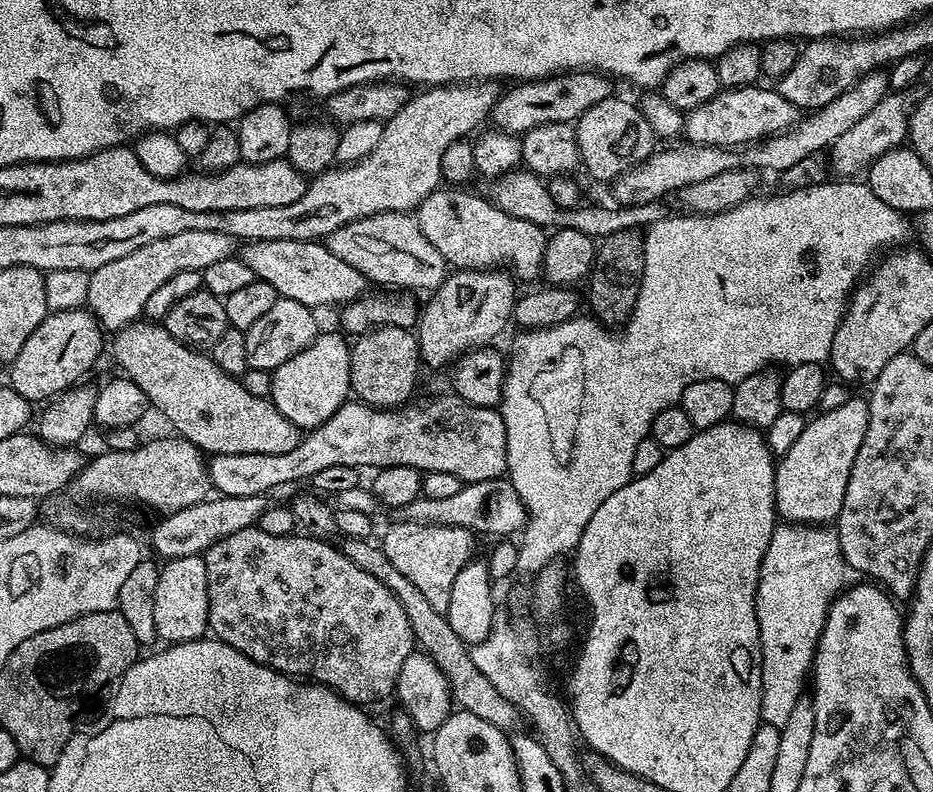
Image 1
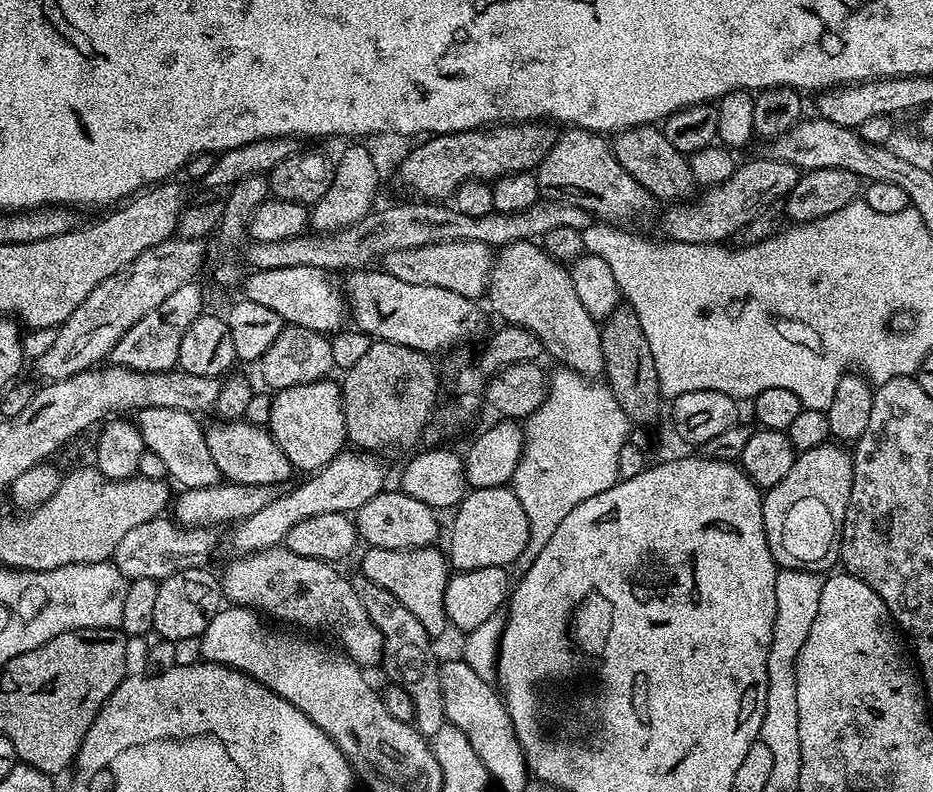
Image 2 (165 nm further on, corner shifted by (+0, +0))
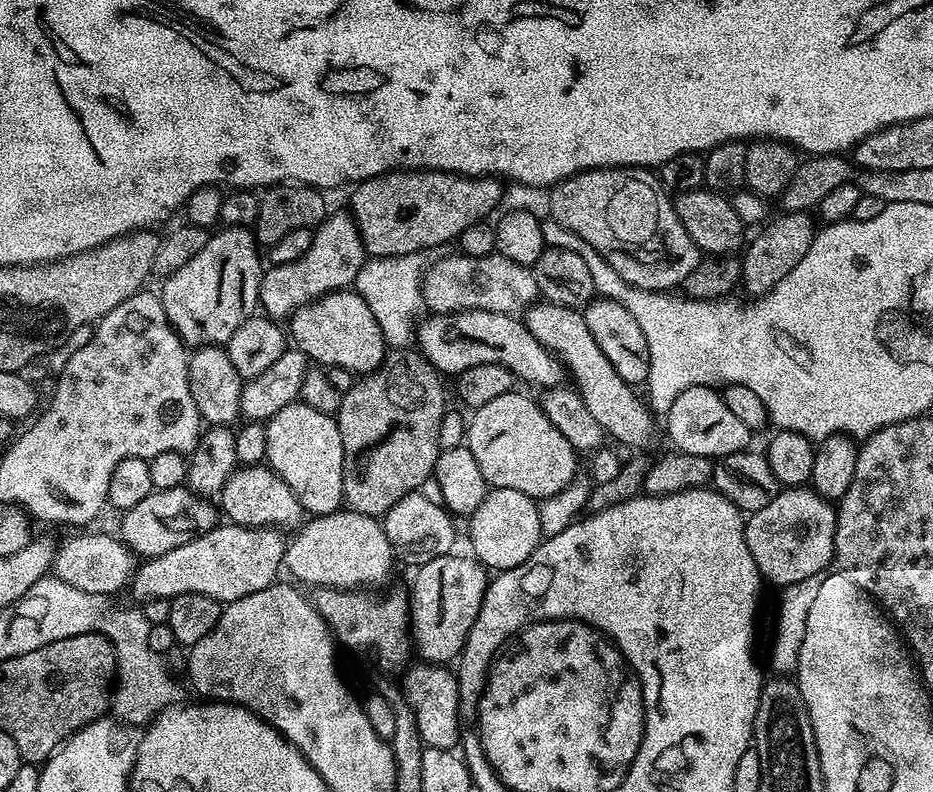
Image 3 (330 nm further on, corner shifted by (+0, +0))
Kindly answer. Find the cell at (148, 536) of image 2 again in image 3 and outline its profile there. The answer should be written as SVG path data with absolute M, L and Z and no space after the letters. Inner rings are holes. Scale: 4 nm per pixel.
M115 535L112 536L72 536L56 548L54 575L56 579L86 590L86 594L111 597L112 592L127 589L136 574L138 557Z

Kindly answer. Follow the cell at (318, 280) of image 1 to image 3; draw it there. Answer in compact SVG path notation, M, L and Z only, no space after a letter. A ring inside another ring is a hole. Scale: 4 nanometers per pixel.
M466 310L465 312L441 312L421 319L414 332L414 340L418 345L418 351L436 368L441 374L459 374L462 370L470 370L470 366L482 366L483 364L497 364L506 366L517 381L525 380L533 384L537 390L545 390L563 385L566 380L566 369L554 355L530 330L525 326L523 319L506 312L491 312L490 310Z

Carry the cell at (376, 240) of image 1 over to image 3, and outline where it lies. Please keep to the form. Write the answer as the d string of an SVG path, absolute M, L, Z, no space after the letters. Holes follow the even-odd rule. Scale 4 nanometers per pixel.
M444 256L427 265L420 282L424 307L429 313L465 312L466 310L490 310L520 314L537 303L540 287L536 273L527 264L510 262L510 258L491 256Z

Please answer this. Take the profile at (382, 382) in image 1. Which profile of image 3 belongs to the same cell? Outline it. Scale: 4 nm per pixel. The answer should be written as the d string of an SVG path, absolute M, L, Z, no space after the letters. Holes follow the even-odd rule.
M411 347L397 348L389 351L384 357L384 361L374 369L374 371L361 375L357 379L354 387L350 391L343 393L340 398L340 409L335 412L336 425L338 426L338 434L342 434L342 450L343 450L343 494L345 505L354 512L362 513L364 516L381 517L388 512L390 506L394 502L398 502L404 496L408 496L410 492L421 489L422 485L435 471L437 458L441 453L442 434L440 427L444 424L444 384L441 373L419 351L413 350Z

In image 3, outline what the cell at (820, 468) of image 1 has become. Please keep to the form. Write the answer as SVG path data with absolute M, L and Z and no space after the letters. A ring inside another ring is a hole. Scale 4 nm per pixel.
M811 487L784 488L770 506L762 506L745 519L744 533L746 546L750 546L750 554L754 554L754 562L767 583L800 584L806 578L820 576L833 563L836 508L833 501L825 500Z

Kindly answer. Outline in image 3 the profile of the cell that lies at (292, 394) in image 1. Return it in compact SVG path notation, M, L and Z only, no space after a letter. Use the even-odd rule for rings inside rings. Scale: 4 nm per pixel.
M293 402L282 406L264 424L266 464L276 471L281 485L298 498L309 517L337 511L344 499L342 434L338 434L335 415L327 416L314 406Z

